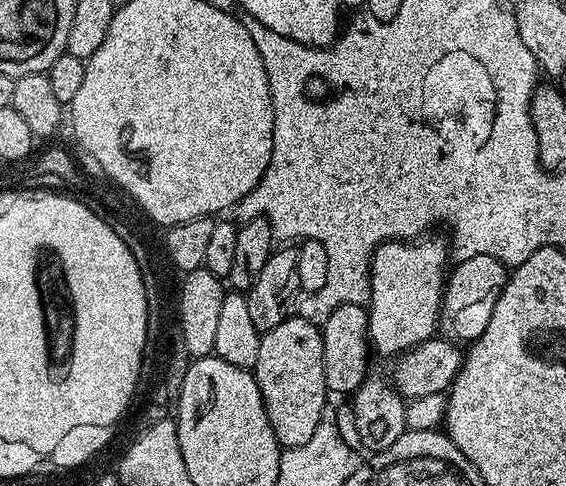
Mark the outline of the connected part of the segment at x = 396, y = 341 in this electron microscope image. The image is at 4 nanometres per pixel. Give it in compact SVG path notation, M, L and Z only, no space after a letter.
M419 236L413 240L395 240L393 242L382 242L374 249L374 257L370 259L370 301L368 313L370 316L370 338L375 351L378 350L384 357L393 359L405 350L411 350L413 346L419 346L424 340L435 337L440 326L440 315L442 312L442 293L446 291L446 279L448 277L448 265L446 266L446 250L448 254L448 242L445 237L430 238L431 236Z

